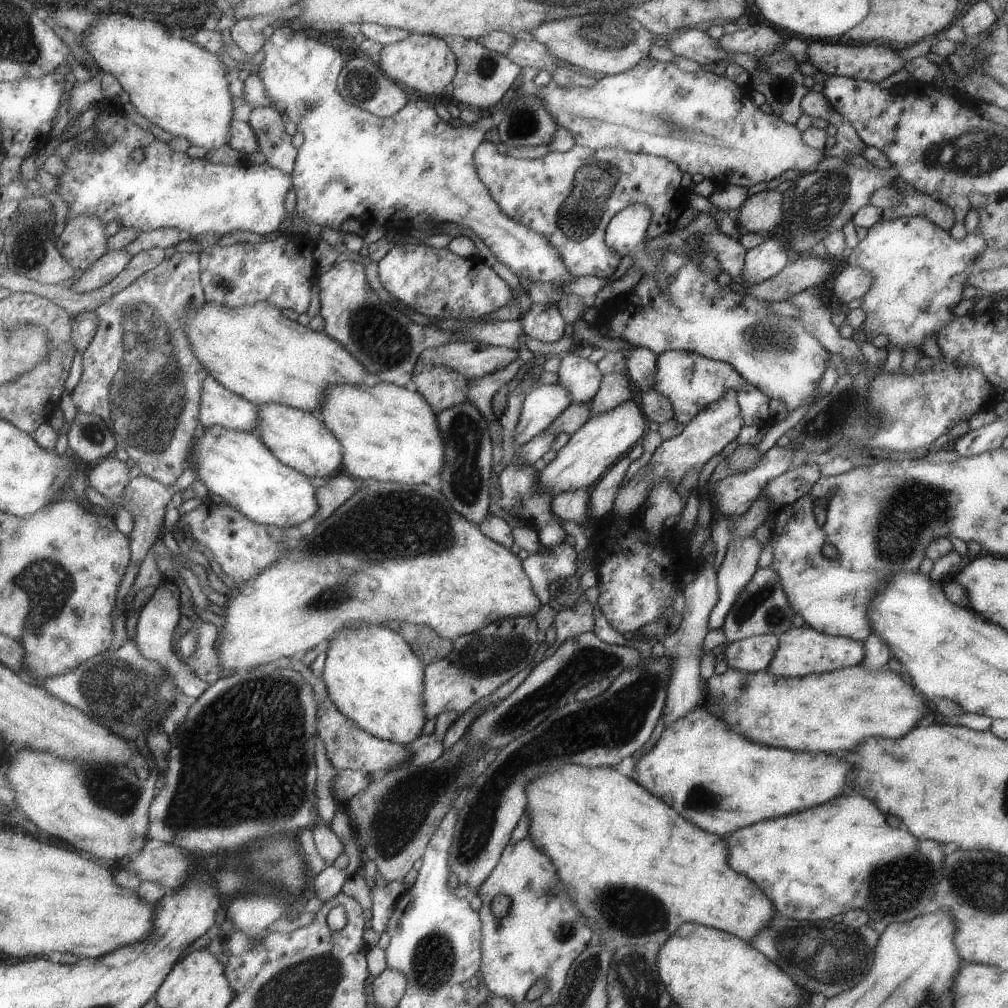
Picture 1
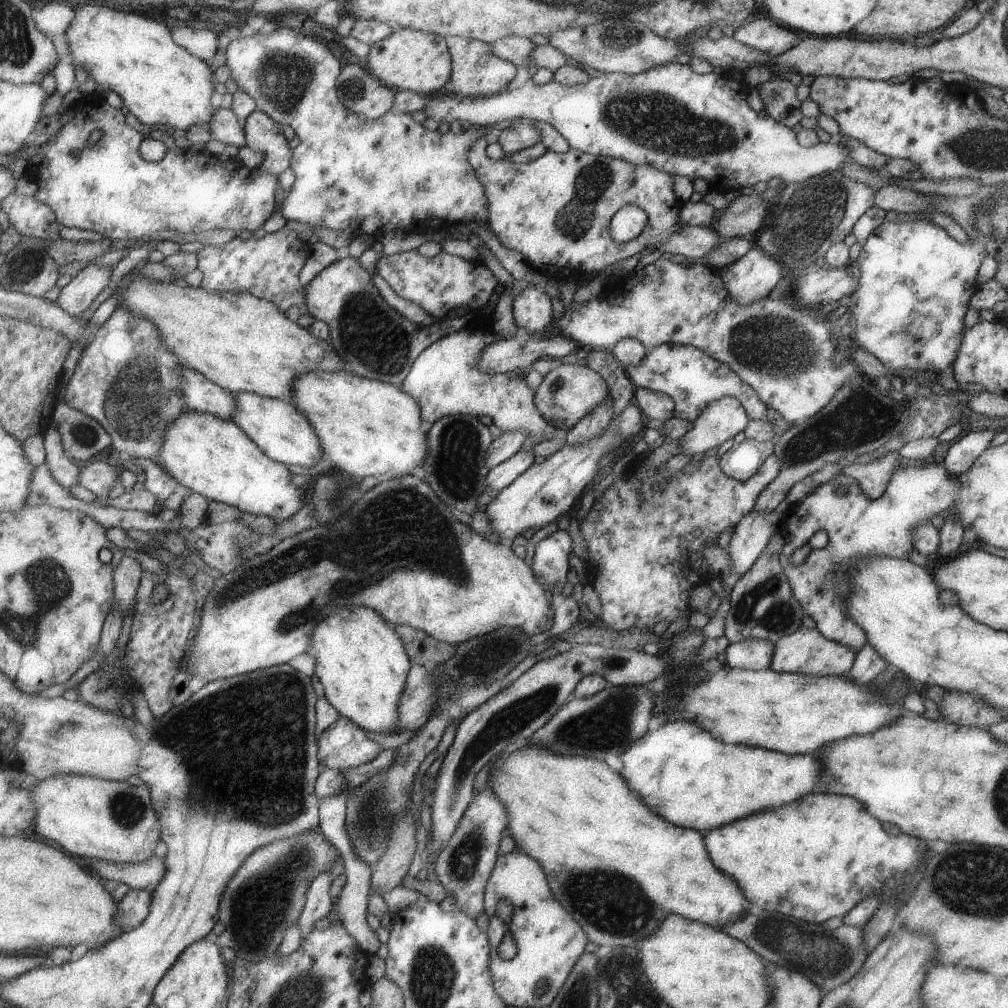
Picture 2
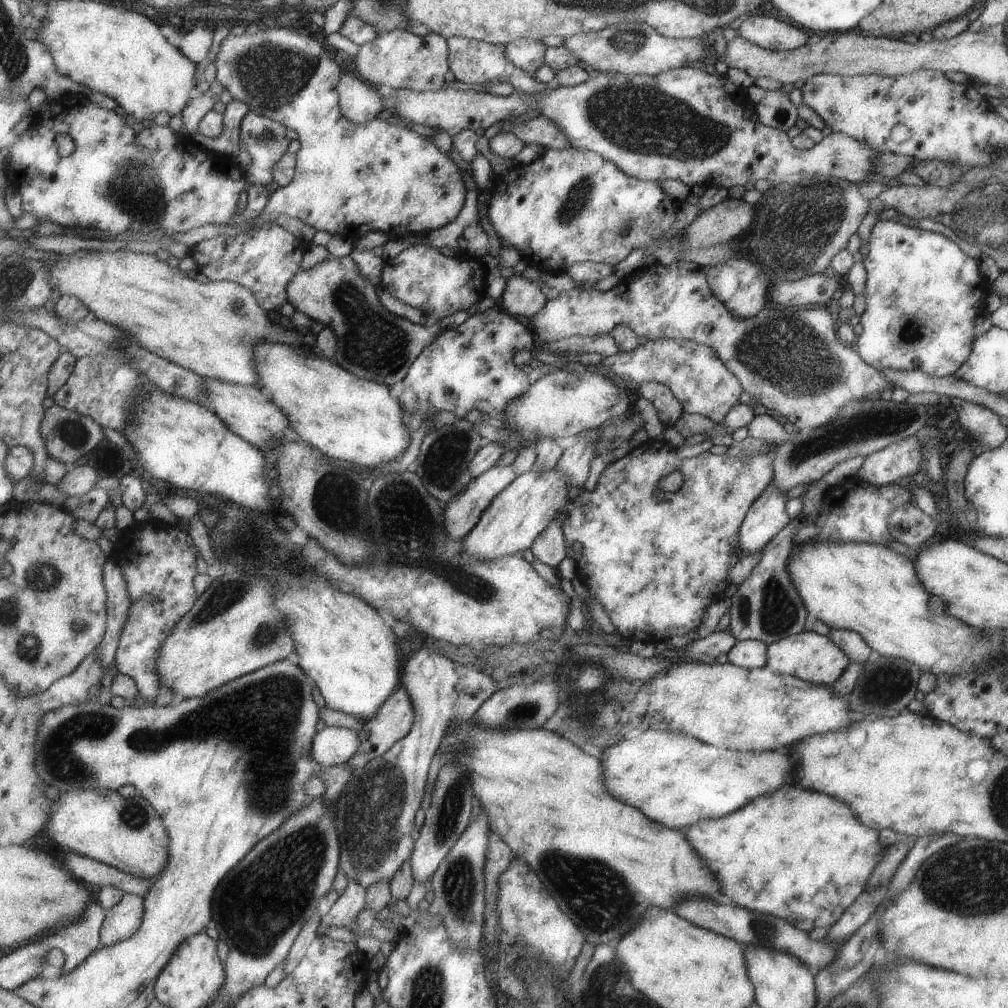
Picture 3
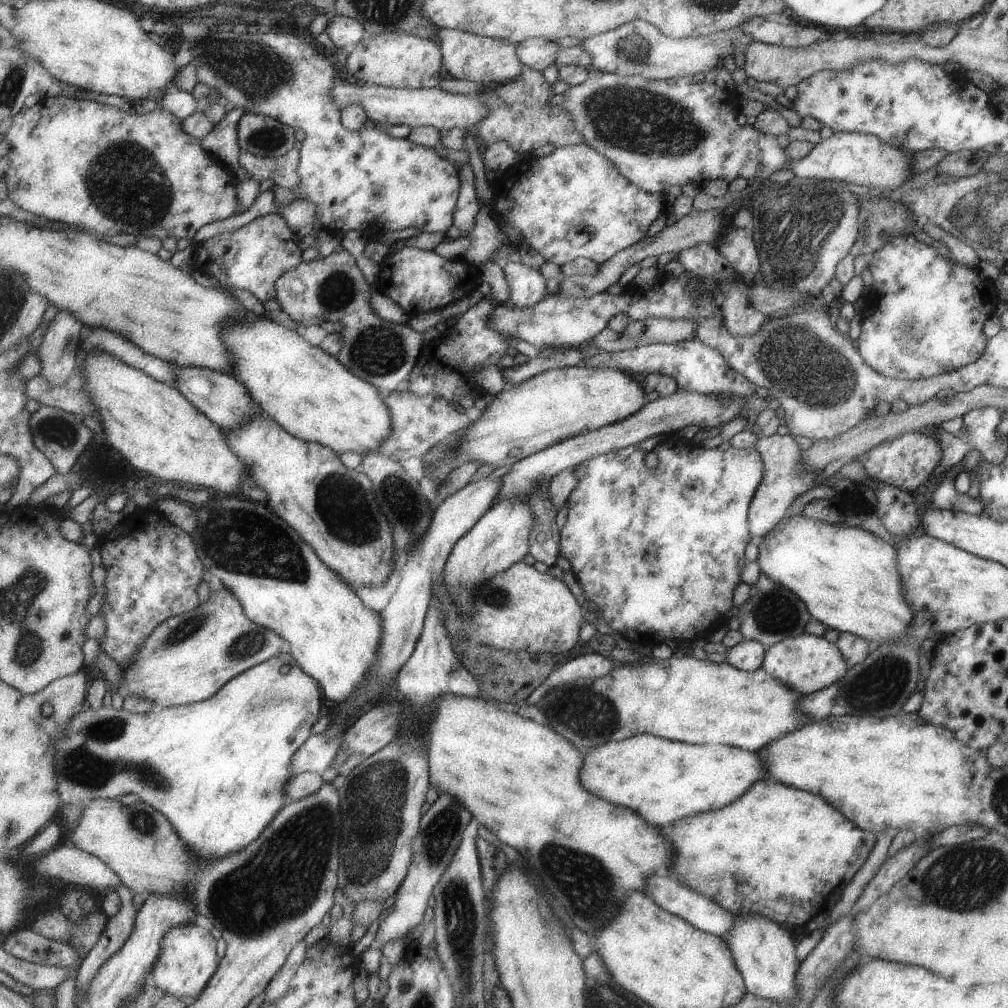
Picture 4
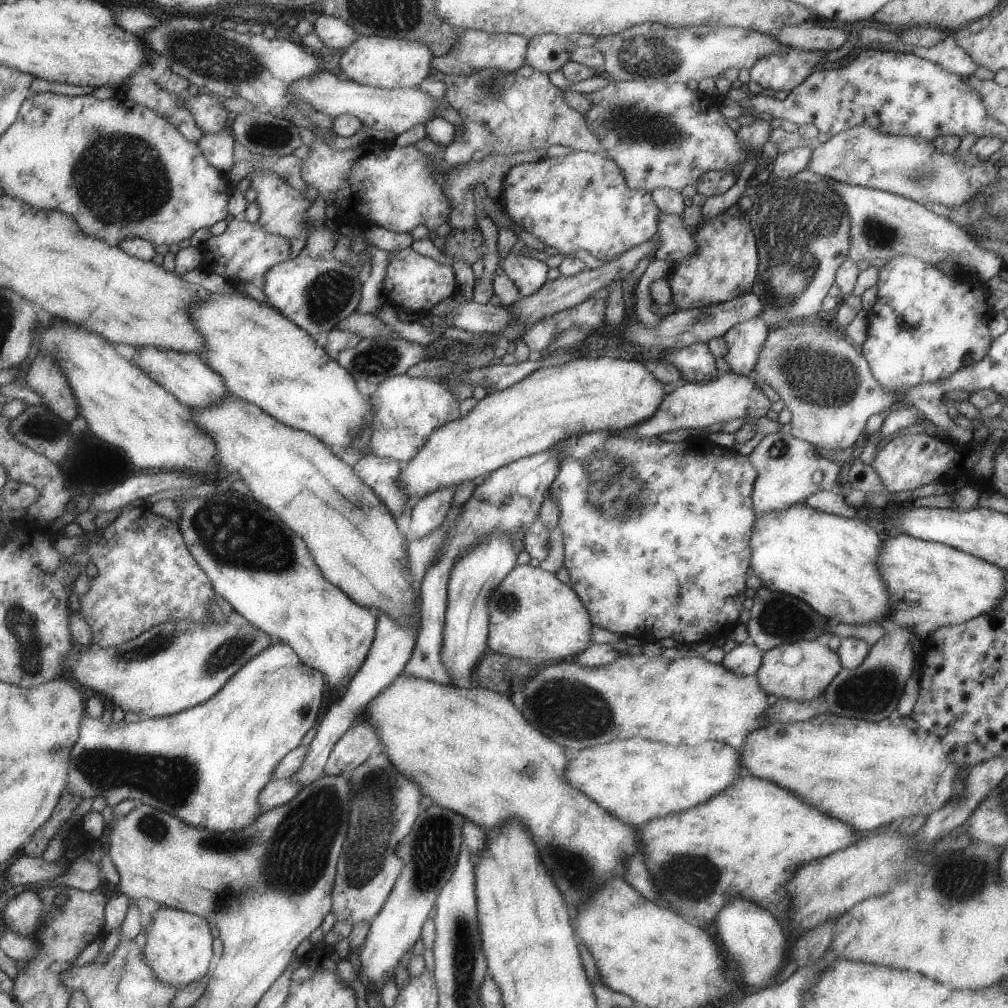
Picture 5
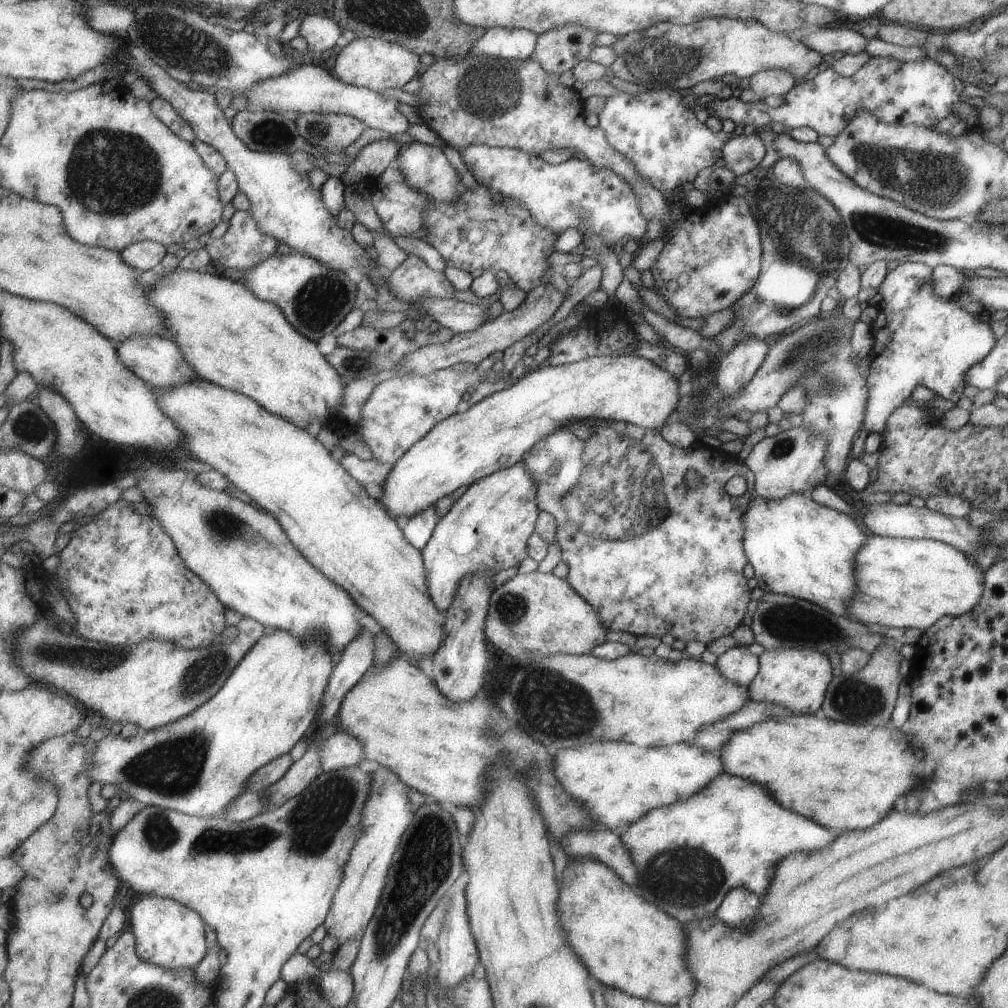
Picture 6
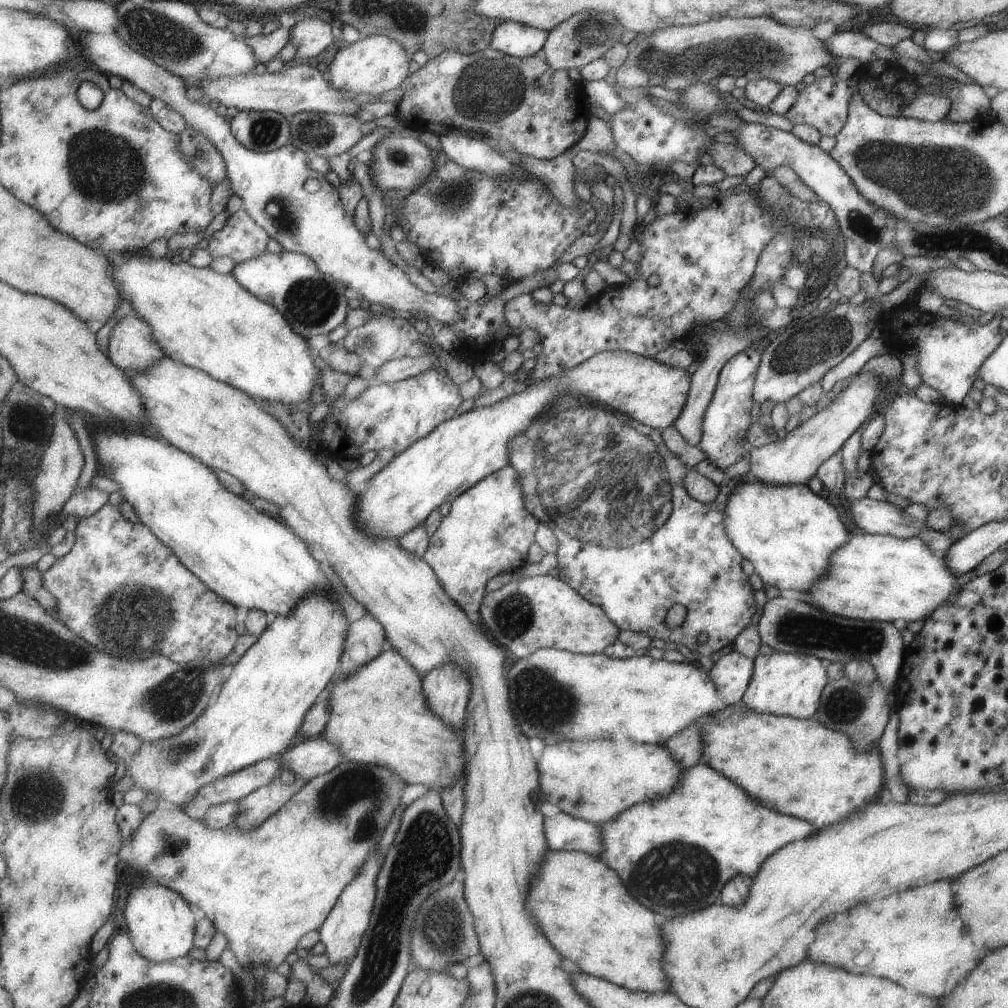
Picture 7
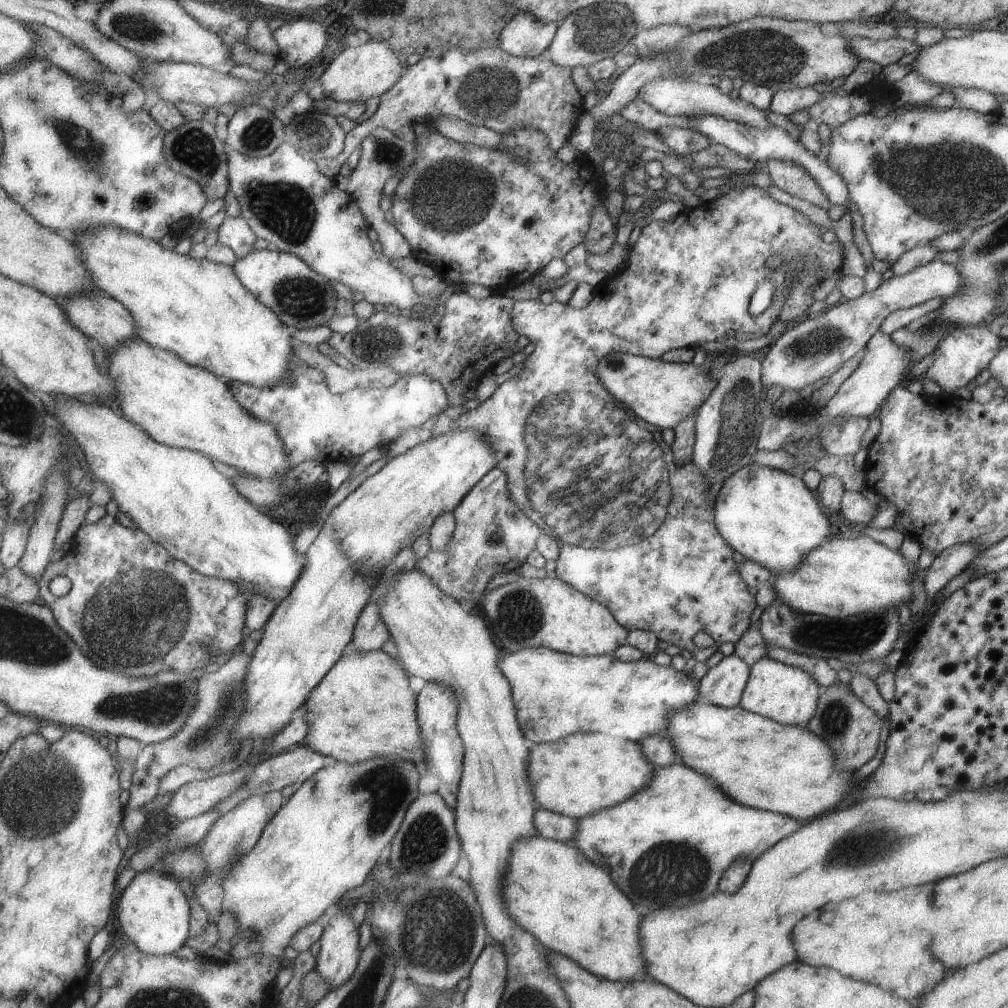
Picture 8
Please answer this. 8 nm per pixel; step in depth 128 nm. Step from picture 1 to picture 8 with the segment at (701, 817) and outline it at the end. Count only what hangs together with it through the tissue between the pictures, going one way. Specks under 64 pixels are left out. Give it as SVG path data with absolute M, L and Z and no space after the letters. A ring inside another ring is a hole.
M577 733L569 737L560 738L558 741L550 743L537 743L534 744L530 750L531 756L531 766L530 766L530 782L533 783L533 790L535 795L535 800L539 808L547 809L562 815L567 815L568 817L573 817L574 819L580 819L581 817L586 817L587 815L598 812L601 809L609 809L610 806L617 805L618 802L625 801L627 798L633 796L633 794L639 792L643 789L643 786L650 784L654 778L654 768L653 764L645 758L642 753L641 747L638 742L628 741L627 739L620 739L617 737L610 737L609 735L604 735L601 733Z

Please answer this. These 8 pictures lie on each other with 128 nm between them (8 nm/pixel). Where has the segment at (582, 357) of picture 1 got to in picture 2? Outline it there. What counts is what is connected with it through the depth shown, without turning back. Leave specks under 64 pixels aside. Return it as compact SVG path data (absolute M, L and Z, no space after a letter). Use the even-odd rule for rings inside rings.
M561 364L558 368L544 376L543 382L535 394L535 402L539 412L549 424L558 430L578 426L595 406L603 405L610 399L609 388L601 375L591 370L588 365Z

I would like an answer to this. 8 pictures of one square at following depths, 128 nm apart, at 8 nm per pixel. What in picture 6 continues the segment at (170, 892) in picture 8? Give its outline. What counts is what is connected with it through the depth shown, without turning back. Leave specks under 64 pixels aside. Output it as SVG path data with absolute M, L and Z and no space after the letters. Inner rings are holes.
M145 895L130 910L129 922L138 942L138 953L147 962L166 969L195 969L206 957L206 920L182 902L159 895Z

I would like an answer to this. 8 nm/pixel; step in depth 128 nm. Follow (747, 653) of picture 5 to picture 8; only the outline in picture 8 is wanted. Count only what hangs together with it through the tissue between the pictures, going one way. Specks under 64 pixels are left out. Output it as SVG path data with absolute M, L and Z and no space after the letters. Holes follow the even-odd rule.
M733 654L724 656L699 679L699 698L718 707L737 706L749 673L750 666L741 658Z

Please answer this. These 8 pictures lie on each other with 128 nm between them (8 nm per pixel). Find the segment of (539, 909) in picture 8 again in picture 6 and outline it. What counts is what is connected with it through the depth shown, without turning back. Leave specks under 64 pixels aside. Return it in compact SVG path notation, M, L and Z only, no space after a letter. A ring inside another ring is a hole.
M591 857L569 859L563 872L563 884L559 882L559 910L563 910L563 926L567 926L567 940L573 944L590 975L605 988L657 1002L659 1005L683 1005L694 993L695 984L684 966L686 935L681 932L683 924L645 902L634 889L624 883L610 867Z

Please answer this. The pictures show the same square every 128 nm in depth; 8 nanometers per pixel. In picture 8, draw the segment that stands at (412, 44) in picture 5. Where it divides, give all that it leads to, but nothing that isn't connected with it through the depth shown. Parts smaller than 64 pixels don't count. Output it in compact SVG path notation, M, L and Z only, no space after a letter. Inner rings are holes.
M371 39L356 47L343 49L322 73L319 83L336 101L367 102L373 96L381 98L383 93L393 88L401 78L404 67L403 57L387 42Z

